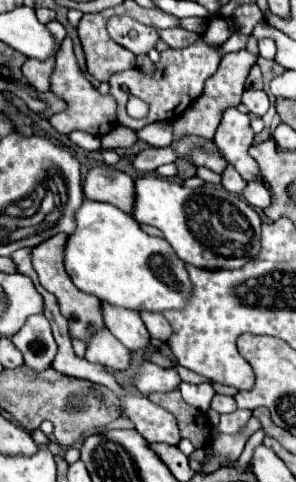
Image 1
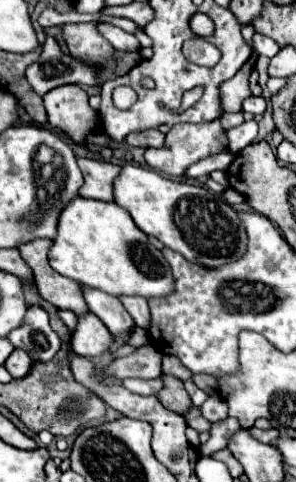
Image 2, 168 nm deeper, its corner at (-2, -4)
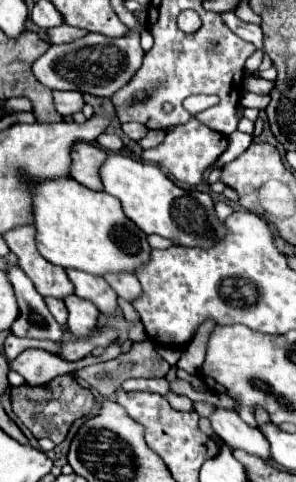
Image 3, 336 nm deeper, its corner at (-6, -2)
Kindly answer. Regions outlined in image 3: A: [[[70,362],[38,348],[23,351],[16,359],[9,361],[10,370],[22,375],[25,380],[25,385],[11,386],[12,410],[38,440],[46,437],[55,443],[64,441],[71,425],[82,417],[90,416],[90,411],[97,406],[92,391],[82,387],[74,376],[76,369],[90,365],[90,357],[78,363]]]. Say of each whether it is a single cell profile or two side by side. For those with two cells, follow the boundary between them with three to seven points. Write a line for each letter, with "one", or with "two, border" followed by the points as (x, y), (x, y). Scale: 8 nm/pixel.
A: two, border (73, 374), (59, 374), (43, 384), (25, 384)

